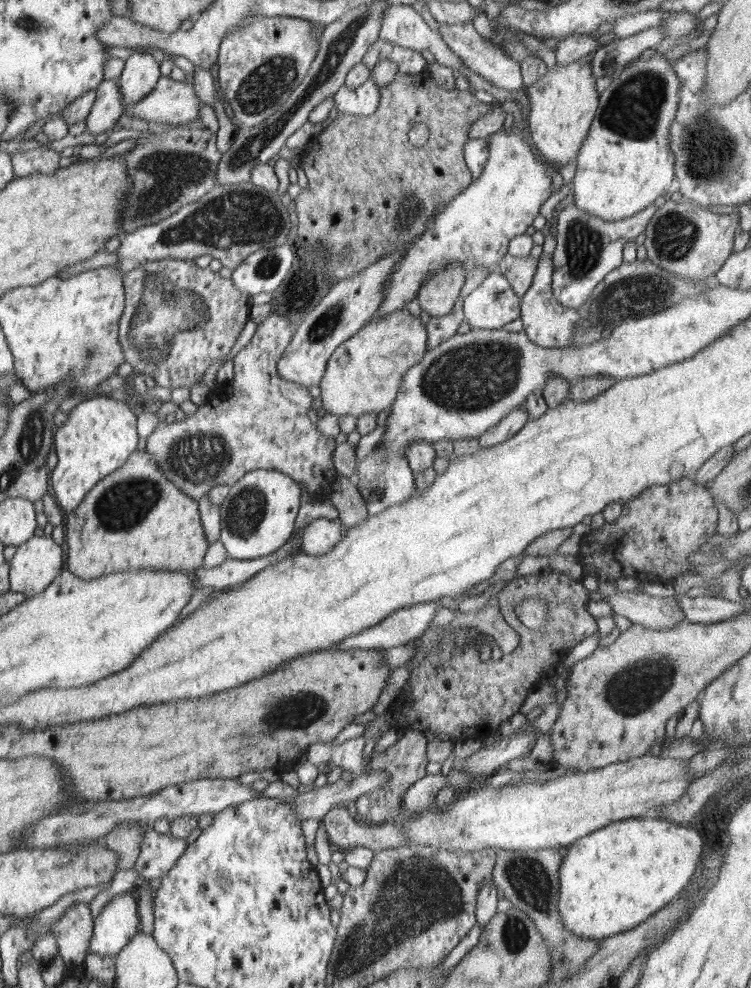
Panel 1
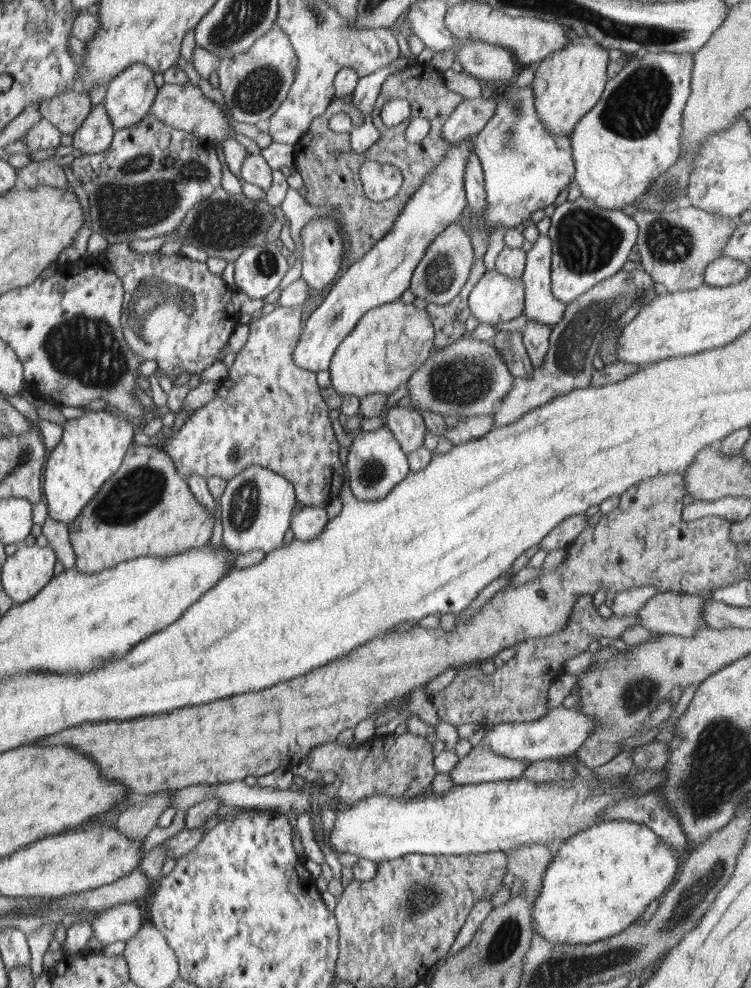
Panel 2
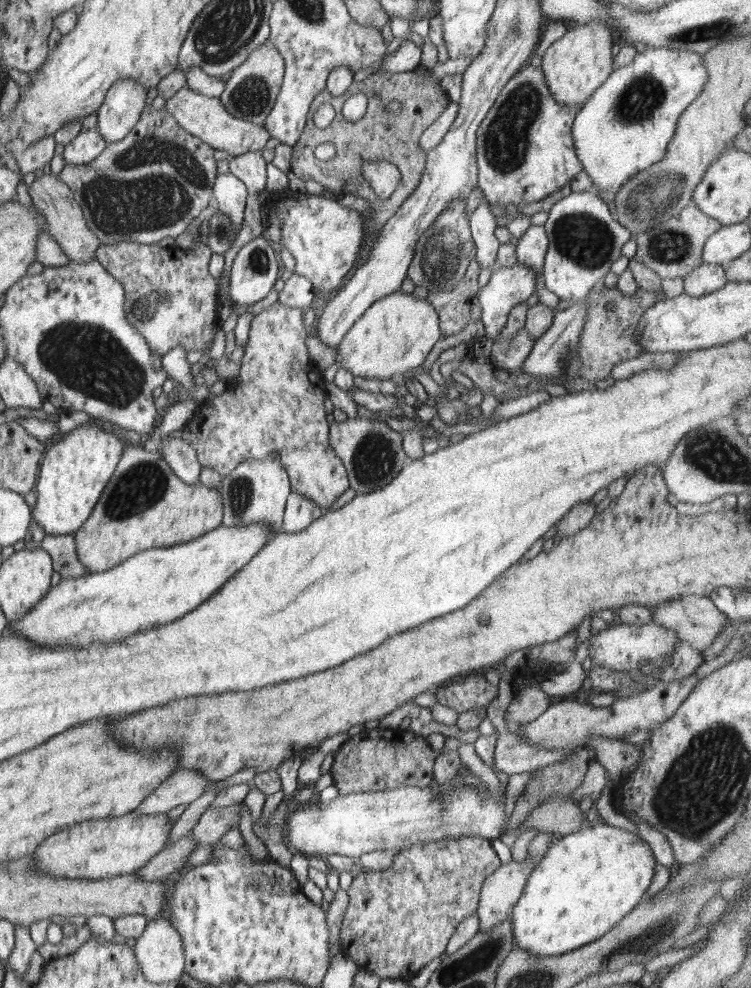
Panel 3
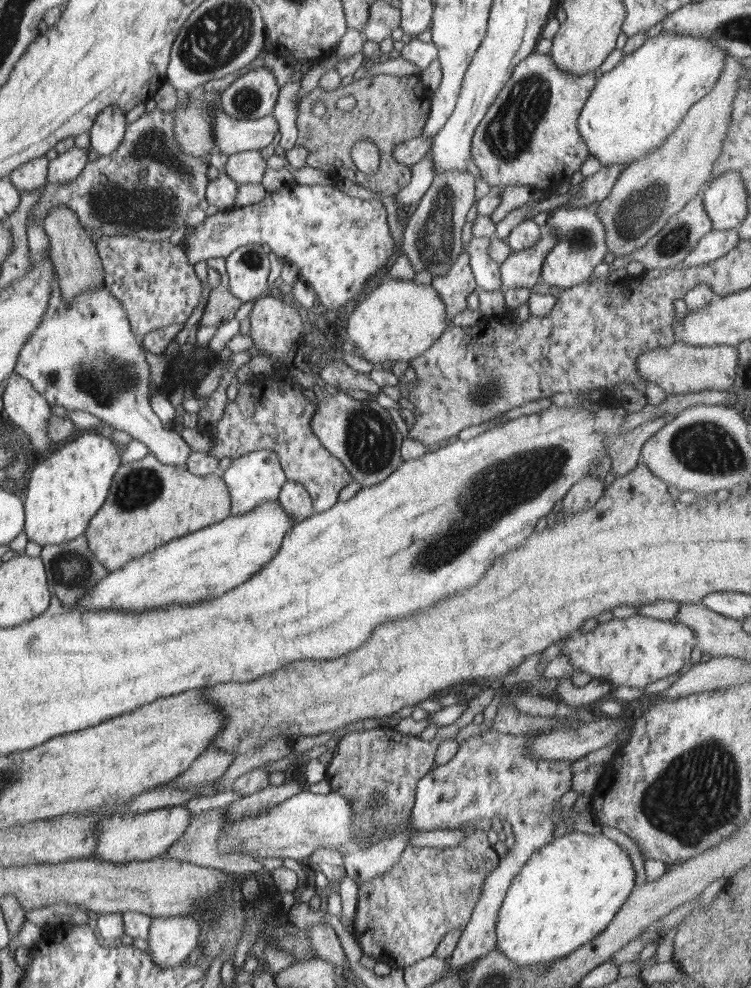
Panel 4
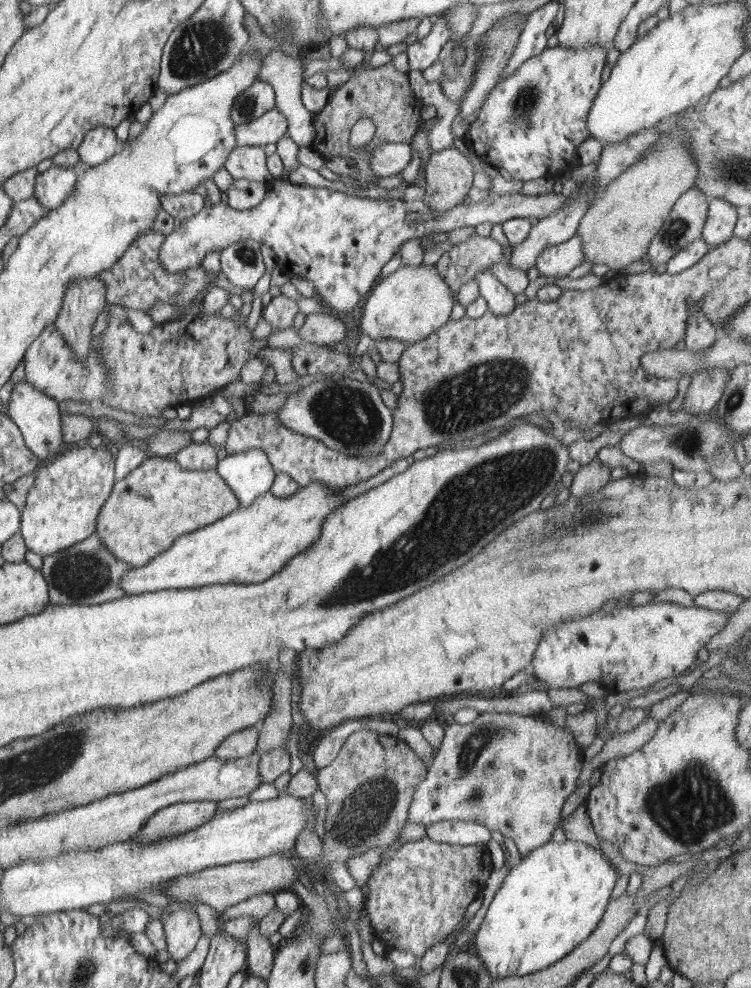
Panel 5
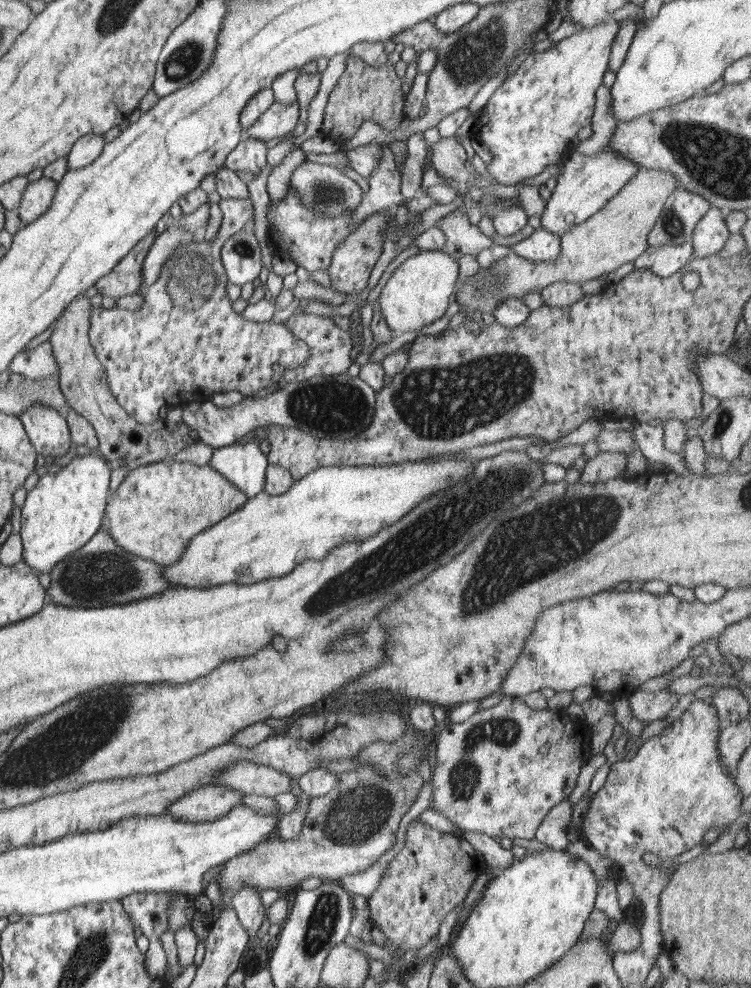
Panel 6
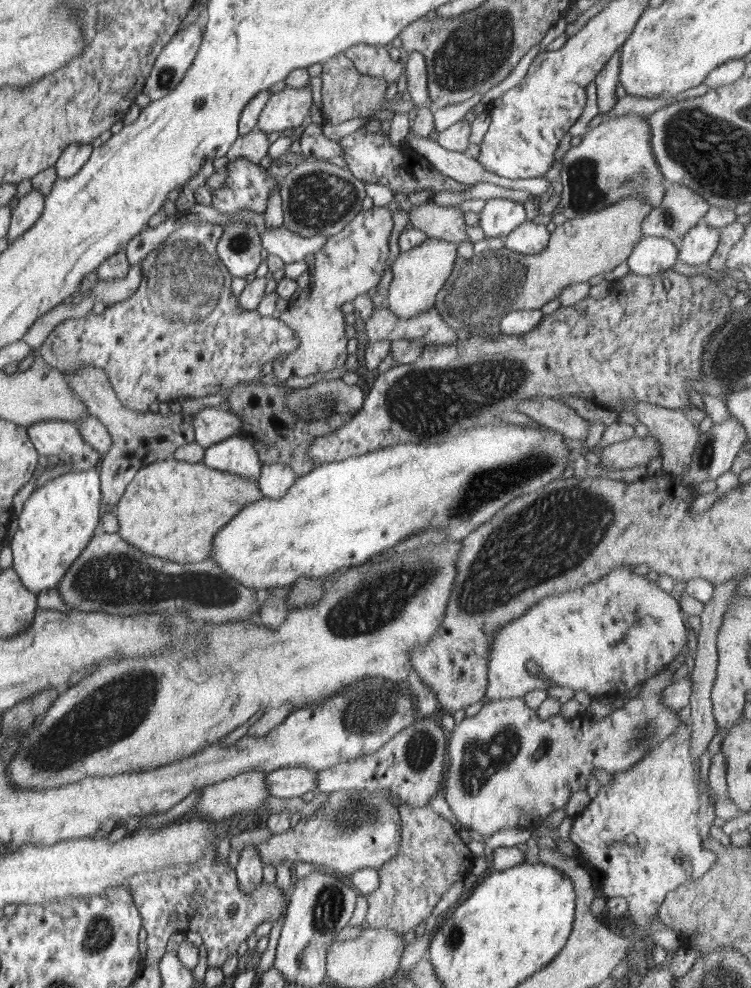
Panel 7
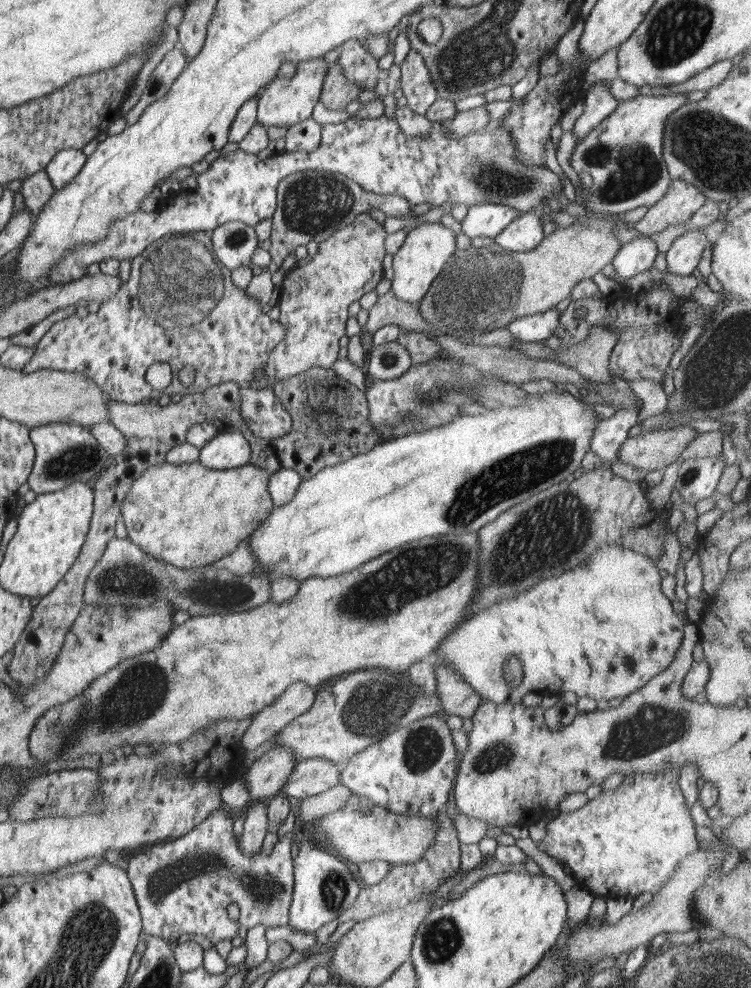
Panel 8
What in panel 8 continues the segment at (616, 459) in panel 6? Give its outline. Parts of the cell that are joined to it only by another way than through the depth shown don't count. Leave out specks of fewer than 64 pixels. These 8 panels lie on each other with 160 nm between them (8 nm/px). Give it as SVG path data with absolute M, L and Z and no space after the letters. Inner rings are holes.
M690 427L643 432L623 442L617 458L643 469L645 473L660 470L675 462L698 433Z

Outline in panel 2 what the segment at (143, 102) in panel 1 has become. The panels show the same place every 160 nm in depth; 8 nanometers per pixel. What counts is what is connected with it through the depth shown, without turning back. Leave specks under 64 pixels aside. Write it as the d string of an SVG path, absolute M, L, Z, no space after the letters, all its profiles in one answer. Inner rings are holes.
M165 82L157 90L157 95L150 111L155 118L161 120L164 124L169 124L174 129L186 131L194 136L206 138L210 141L216 139L219 144L236 135L234 129L226 121L224 111L211 99L208 99L200 91L199 87L192 84L175 85L174 83Z

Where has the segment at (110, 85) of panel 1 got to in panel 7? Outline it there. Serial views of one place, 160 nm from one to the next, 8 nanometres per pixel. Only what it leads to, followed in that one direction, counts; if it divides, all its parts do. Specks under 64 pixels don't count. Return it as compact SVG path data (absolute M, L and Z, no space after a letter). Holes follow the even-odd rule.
M32 189L24 195L18 195L18 204L13 210L13 223L10 225L10 241L25 234L41 218L45 210L45 194Z

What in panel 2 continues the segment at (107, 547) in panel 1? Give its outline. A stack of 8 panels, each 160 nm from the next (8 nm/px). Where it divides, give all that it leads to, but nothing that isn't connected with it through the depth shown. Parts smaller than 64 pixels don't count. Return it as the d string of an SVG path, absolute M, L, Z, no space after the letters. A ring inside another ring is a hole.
M133 442L120 468L98 489L82 512L68 523L75 567L80 572L92 574L139 556L174 556L193 548L206 547L212 537L213 516L194 498L189 484L177 473L166 451L154 445L142 446Z

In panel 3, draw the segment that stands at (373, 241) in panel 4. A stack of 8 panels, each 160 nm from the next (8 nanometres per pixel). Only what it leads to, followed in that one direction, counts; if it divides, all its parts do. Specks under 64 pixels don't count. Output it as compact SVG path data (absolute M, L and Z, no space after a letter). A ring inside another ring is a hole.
M290 189L274 192L264 206L270 221L268 213L272 211L284 223L281 244L296 260L295 274L308 278L317 292L327 294L340 290L342 279L346 278L358 260L360 245L364 240L364 221L361 217L364 212L343 207L338 196L331 199L308 193L295 196Z

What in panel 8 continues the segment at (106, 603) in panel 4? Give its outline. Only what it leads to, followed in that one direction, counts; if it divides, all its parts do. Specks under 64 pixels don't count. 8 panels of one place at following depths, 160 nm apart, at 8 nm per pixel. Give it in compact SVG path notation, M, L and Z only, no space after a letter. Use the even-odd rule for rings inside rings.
M557 388L547 394L536 394L534 396L526 394L526 402L516 407L502 407L487 410L480 415L459 414L452 422L442 426L435 426L428 430L421 430L407 434L406 436L395 437L390 441L380 442L372 450L358 456L351 456L344 462L324 467L309 479L303 480L296 489L295 495L282 506L273 505L273 510L269 515L251 532L248 536L253 557L263 568L263 572L269 574L269 579L273 581L281 576L293 576L303 581L307 578L328 578L343 572L350 572L358 568L361 564L402 546L403 543L410 543L414 540L431 538L437 535L460 535L462 533L477 532L485 524L496 520L501 512L520 504L523 500L528 500L533 494L545 491L553 484L565 481L566 477L577 475L580 471L580 464L586 452L589 452L590 439L592 433L600 422L598 415L594 413L593 405L588 405L585 398L580 396L575 398L569 392L561 392Z

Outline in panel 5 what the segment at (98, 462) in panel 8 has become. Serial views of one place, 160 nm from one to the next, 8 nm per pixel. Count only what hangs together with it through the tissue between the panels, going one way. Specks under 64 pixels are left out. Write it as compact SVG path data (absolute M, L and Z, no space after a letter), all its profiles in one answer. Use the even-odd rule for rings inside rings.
M16 383L10 396L10 404L8 404L8 415L18 425L24 434L25 443L29 448L42 457L45 461L49 461L52 457L61 452L64 442L64 436L61 431L60 404L54 398L48 397L45 393L39 392L31 383Z

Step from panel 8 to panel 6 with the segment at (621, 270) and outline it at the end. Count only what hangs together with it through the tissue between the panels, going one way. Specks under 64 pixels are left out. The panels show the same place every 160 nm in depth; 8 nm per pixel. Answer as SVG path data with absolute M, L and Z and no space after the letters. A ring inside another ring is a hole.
M692 241L680 245L648 245L642 255L634 260L634 268L654 272L656 276L672 276L687 266L693 258L693 252Z

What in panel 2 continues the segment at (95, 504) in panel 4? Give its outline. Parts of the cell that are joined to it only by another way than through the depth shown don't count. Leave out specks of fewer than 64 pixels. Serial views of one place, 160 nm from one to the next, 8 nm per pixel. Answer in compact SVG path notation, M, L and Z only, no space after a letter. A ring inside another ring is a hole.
M100 410L84 411L79 418L63 424L60 442L51 452L45 470L45 503L49 517L68 524L93 499L98 489L122 464L126 451L134 442L137 425L122 415Z

